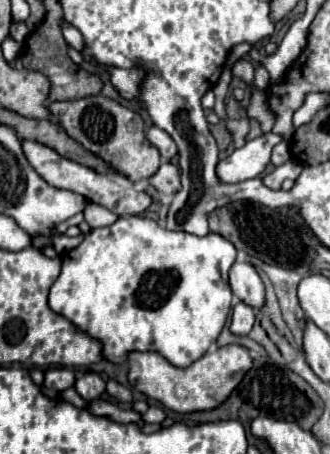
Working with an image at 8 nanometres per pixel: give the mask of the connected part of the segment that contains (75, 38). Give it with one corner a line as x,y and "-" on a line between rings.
61,22
61,30
63,30
63,38
67,40
67,44
71,44
75,50
83,50
83,36
79,34
79,30
75,30
75,26
71,26
69,22

